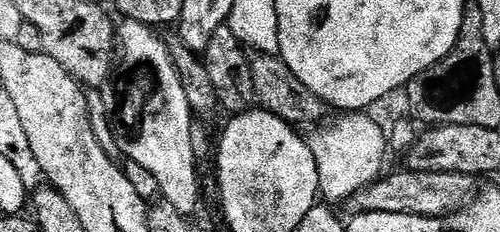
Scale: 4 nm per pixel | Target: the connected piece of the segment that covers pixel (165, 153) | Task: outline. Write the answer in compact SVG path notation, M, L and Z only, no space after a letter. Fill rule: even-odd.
M126 18L121 22L123 24L119 23L116 28L121 63L126 65L142 64L142 68L146 68L146 72L150 72L150 76L154 76L154 80L158 80L158 96L154 96L154 100L150 100L150 108L146 108L146 132L140 132L142 140L138 140L138 144L130 144L130 148L126 148L121 155L127 161L144 166L144 170L148 170L148 174L153 174L156 177L156 182L160 182L161 199L172 202L172 206L176 206L180 210L194 208L198 204L199 165L192 154L192 143L189 138L192 113L188 106L188 94L184 94L184 86L180 82L180 74L170 57L167 41L165 39L162 41L158 37L161 35L155 29L140 23L139 20Z

